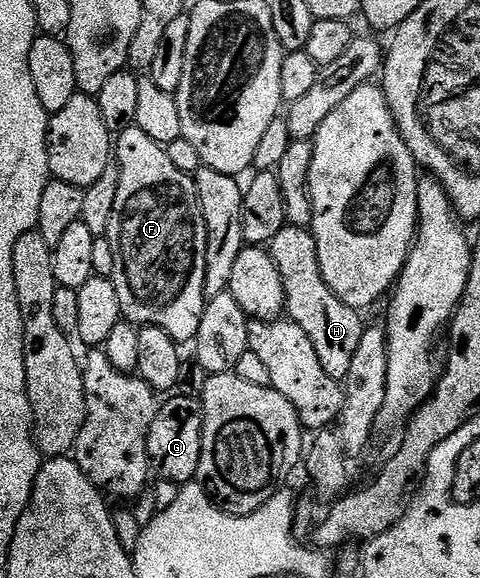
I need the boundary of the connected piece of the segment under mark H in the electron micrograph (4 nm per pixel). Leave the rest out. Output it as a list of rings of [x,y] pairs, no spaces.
[[[287,224],[280,235],[270,241],[268,252],[282,276],[285,312],[289,320],[296,322],[304,330],[304,335],[312,339],[312,347],[316,347],[324,371],[328,371],[334,381],[345,382],[348,367],[352,367],[352,355],[356,355],[356,347],[362,338],[363,314],[348,307],[330,290],[328,283],[324,283],[316,239],[310,229]]]

